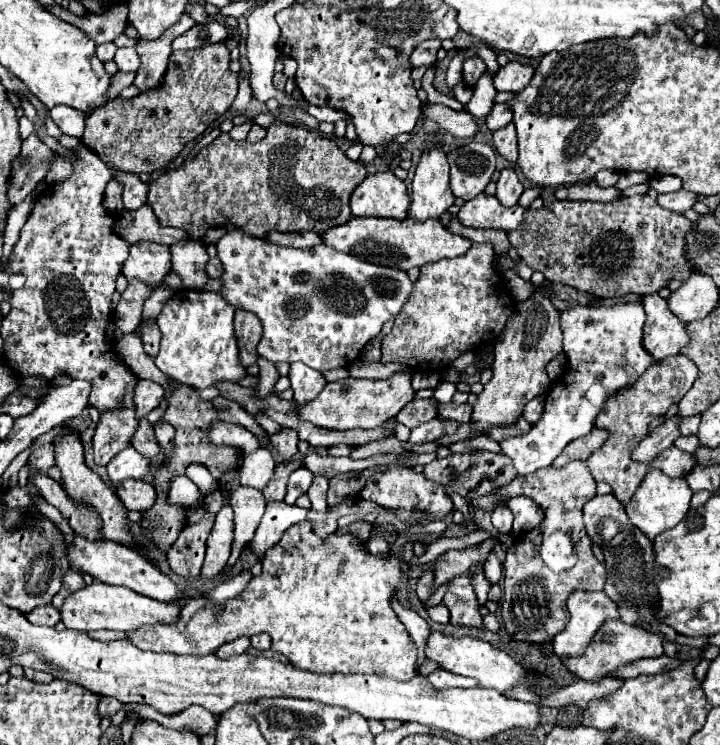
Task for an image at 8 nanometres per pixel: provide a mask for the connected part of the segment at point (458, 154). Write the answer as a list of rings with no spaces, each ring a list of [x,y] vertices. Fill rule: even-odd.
[[[468,142],[448,152],[450,190],[456,198],[472,200],[488,186],[496,170],[496,152],[490,144]]]

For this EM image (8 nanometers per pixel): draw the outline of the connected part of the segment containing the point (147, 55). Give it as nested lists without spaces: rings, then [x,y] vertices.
[[[184,12],[182,18],[172,28],[168,28],[160,38],[156,38],[152,42],[148,42],[148,40],[140,40],[138,42],[136,52],[142,58],[142,66],[136,72],[134,86],[140,92],[150,92],[150,90],[156,90],[156,88],[162,86],[166,70],[168,70],[170,56],[172,56],[174,38],[184,34],[186,30],[190,30],[194,24],[196,24],[194,18]]]

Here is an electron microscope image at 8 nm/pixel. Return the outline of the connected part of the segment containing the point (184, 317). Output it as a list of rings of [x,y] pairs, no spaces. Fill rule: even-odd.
[[[178,290],[162,308],[156,320],[162,342],[154,358],[156,366],[170,378],[190,388],[206,388],[220,380],[242,380],[248,376],[240,364],[236,334],[234,334],[234,306],[218,292],[206,290]]]

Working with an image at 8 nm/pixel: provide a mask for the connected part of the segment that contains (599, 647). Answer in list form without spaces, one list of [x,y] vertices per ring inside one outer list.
[[[608,620],[608,624],[604,624],[604,628],[600,628],[600,632],[596,632],[596,640],[592,640],[592,644],[588,644],[588,654],[584,654],[580,660],[564,660],[564,664],[568,666],[568,670],[572,674],[580,676],[586,682],[600,682],[604,678],[608,678],[612,672],[616,672],[620,666],[626,666],[626,664],[642,660],[642,658],[664,656],[662,640],[664,640],[662,634],[646,632],[644,628],[624,624],[622,620]]]

